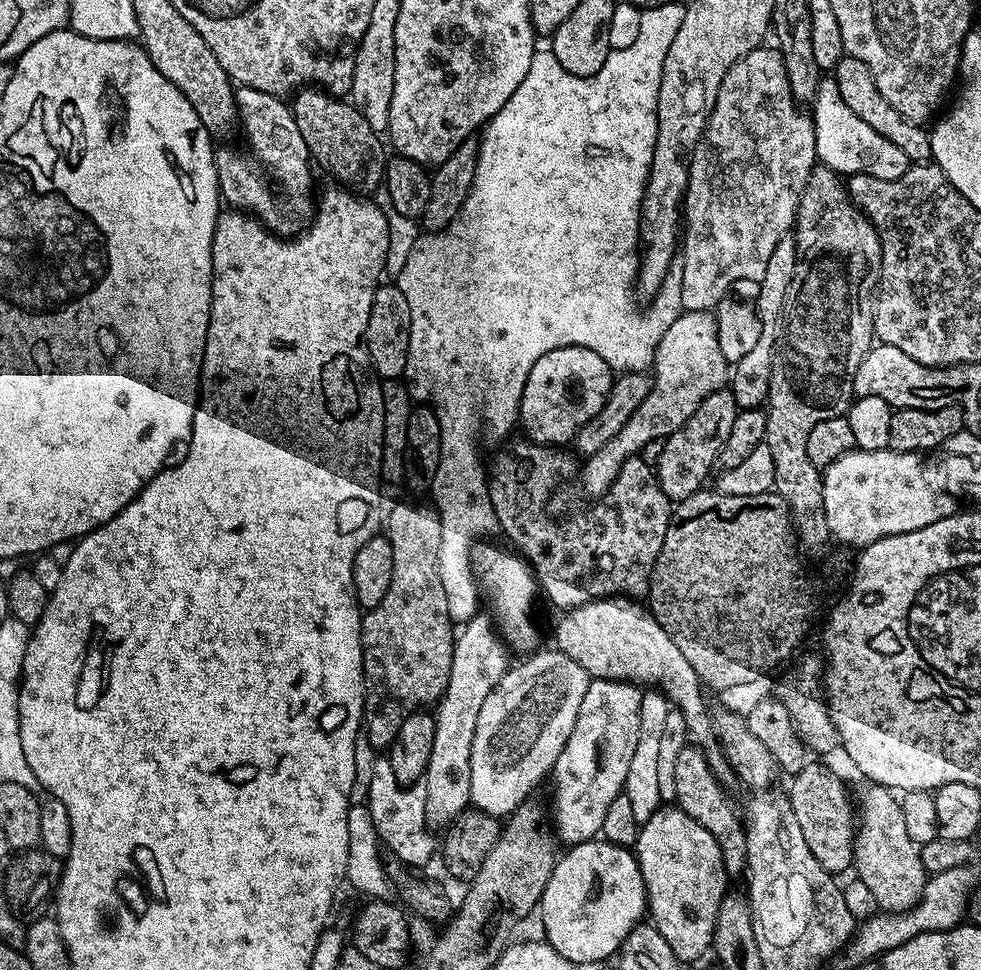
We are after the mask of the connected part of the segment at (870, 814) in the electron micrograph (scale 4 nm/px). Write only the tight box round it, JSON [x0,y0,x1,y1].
[852,783,926,912]

